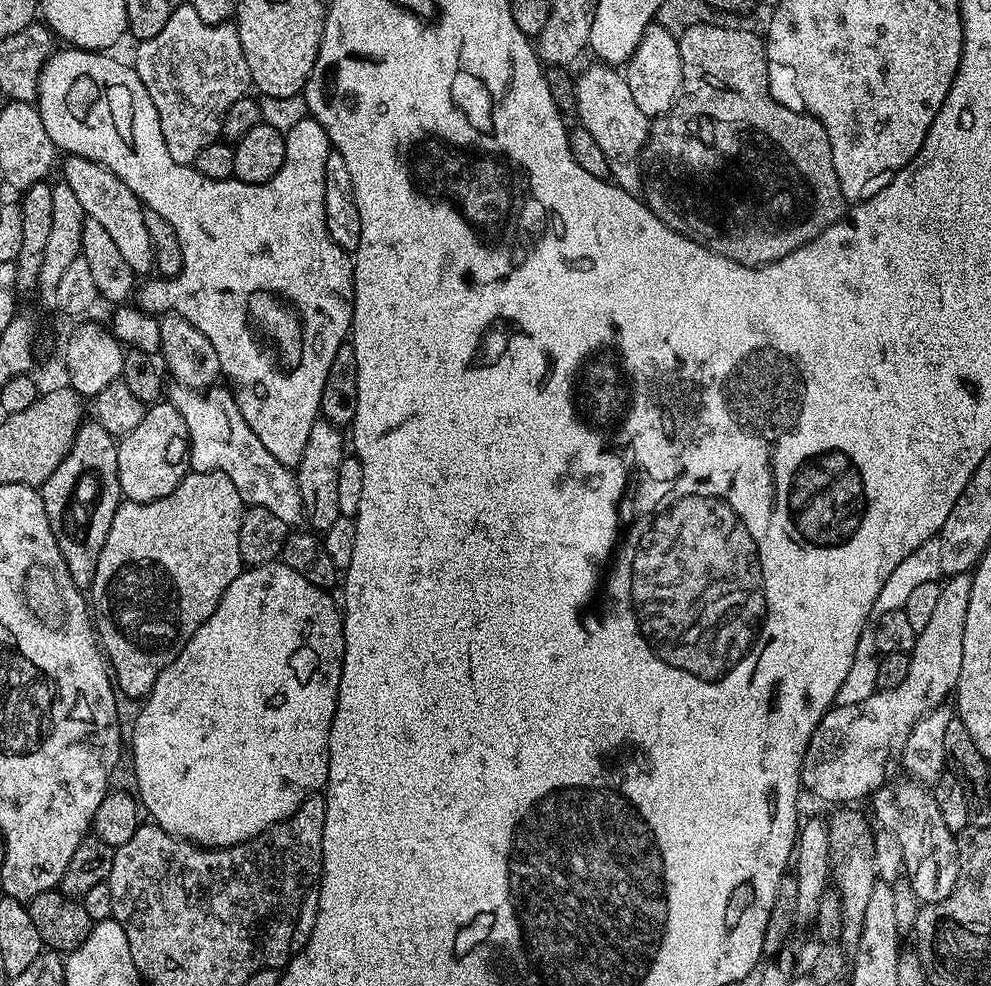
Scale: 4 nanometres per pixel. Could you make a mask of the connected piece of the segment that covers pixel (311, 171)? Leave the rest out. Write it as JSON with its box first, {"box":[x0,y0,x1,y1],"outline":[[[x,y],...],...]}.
{"box":[35,46,354,468],"outline":[[[64,46],[53,51],[52,56],[44,63],[40,72],[40,81],[36,92],[35,105],[40,110],[42,126],[46,126],[46,134],[50,134],[50,142],[61,153],[71,156],[81,156],[90,162],[98,162],[103,168],[108,168],[139,199],[145,208],[154,210],[170,226],[174,226],[174,234],[178,238],[180,247],[180,273],[169,278],[155,278],[139,287],[136,294],[138,306],[143,312],[155,314],[172,314],[185,318],[202,334],[210,338],[214,350],[226,354],[226,363],[221,365],[221,375],[229,378],[229,385],[240,413],[246,419],[247,425],[258,435],[259,441],[270,450],[274,458],[278,458],[284,465],[294,468],[300,463],[302,451],[306,448],[310,431],[319,419],[322,389],[325,386],[326,376],[330,372],[330,365],[334,362],[334,356],[338,352],[338,346],[342,346],[348,339],[352,330],[352,299],[354,298],[354,286],[352,285],[352,261],[353,257],[342,250],[330,238],[326,230],[326,210],[324,199],[326,198],[326,158],[330,151],[326,130],[314,119],[306,119],[298,122],[285,135],[286,158],[282,162],[282,170],[274,174],[270,182],[261,184],[244,184],[235,178],[230,180],[215,180],[206,178],[198,169],[190,164],[179,164],[170,158],[170,150],[166,150],[166,142],[162,138],[162,126],[158,122],[158,110],[154,110],[154,102],[150,102],[150,94],[146,94],[146,86],[142,86],[142,78],[138,78],[135,67],[131,63],[123,64],[115,60],[112,54],[103,51],[86,52],[82,48]]]}

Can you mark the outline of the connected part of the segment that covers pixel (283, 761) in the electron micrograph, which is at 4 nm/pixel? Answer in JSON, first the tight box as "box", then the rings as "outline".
{"box":[131,562,344,848],"outline":[[[283,562],[245,567],[240,576],[230,582],[226,594],[222,594],[214,614],[194,630],[190,642],[186,642],[174,662],[158,674],[154,686],[143,697],[140,713],[134,722],[131,745],[140,791],[139,803],[162,830],[206,848],[228,848],[231,844],[252,840],[278,821],[294,815],[308,796],[317,795],[327,785],[330,726],[336,713],[344,661],[344,617],[337,601],[335,604],[328,596],[331,595],[325,589],[314,586],[314,582],[306,582],[298,570],[290,570],[290,566]]]}

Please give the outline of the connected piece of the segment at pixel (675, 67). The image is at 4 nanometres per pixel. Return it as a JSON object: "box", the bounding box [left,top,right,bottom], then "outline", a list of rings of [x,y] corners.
{"box":[624,22,684,120],"outline":[[[657,22],[650,24],[624,66],[624,77],[638,110],[650,120],[667,115],[683,89],[684,60],[681,58],[679,37]]]}

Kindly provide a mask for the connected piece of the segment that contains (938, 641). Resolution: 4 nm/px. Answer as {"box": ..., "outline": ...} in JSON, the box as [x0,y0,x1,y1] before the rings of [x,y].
{"box":[802,572,971,806],"outline":[[[967,572],[943,581],[938,603],[926,630],[916,637],[910,653],[910,671],[894,690],[877,691],[854,706],[836,704],[818,722],[802,758],[803,791],[832,806],[848,806],[851,800],[871,797],[889,779],[888,763],[904,750],[910,730],[927,712],[941,707],[953,695],[962,674],[962,634],[966,630],[966,606],[970,606],[971,575]]]}

